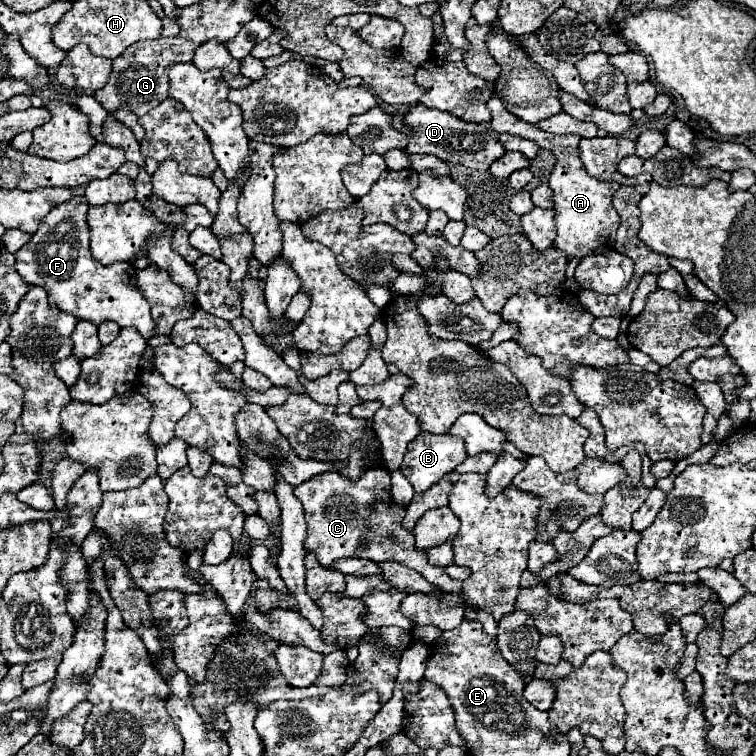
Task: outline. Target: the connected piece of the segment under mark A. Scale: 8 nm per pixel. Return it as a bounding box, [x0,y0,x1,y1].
[489,96,619,256]

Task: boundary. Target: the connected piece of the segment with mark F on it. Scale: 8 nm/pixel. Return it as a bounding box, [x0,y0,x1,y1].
[15,196,155,338]

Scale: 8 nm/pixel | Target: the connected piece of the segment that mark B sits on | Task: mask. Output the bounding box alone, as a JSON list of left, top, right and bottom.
[401,432,465,492]

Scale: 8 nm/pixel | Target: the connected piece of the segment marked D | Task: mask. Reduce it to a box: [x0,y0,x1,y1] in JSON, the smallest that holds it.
[405,104,505,170]

